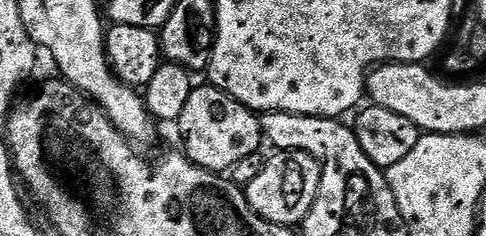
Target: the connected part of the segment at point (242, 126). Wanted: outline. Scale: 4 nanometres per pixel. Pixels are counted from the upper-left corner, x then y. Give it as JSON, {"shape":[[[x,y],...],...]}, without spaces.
{"shape":[[[194,87],[191,98],[187,98],[187,106],[183,106],[179,121],[181,136],[185,139],[183,152],[198,168],[225,174],[233,169],[235,162],[243,162],[247,154],[262,147],[261,116],[218,88],[204,87]]]}

